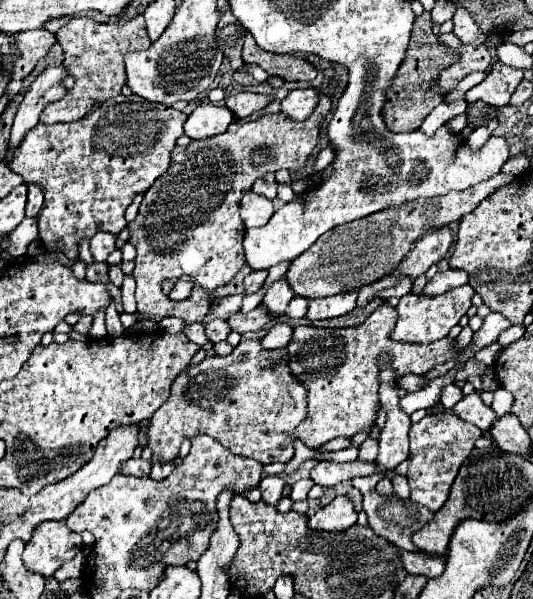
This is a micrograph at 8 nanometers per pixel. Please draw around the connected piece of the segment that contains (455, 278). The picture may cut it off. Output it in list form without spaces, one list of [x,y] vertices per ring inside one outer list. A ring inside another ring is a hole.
[[[445,270],[445,272],[437,272],[423,288],[425,296],[439,296],[447,290],[453,290],[457,286],[467,284],[469,276],[463,270]]]

